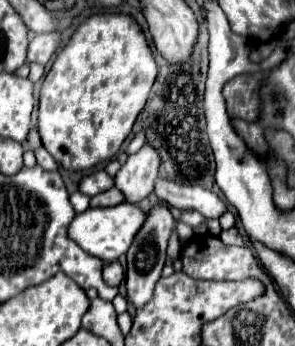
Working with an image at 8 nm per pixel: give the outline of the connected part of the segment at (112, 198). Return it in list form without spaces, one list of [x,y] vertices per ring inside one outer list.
[[[117,188],[105,190],[105,192],[101,192],[101,194],[91,198],[91,206],[93,208],[99,208],[99,206],[117,206],[117,204],[123,204],[123,202],[125,202],[125,196]]]

